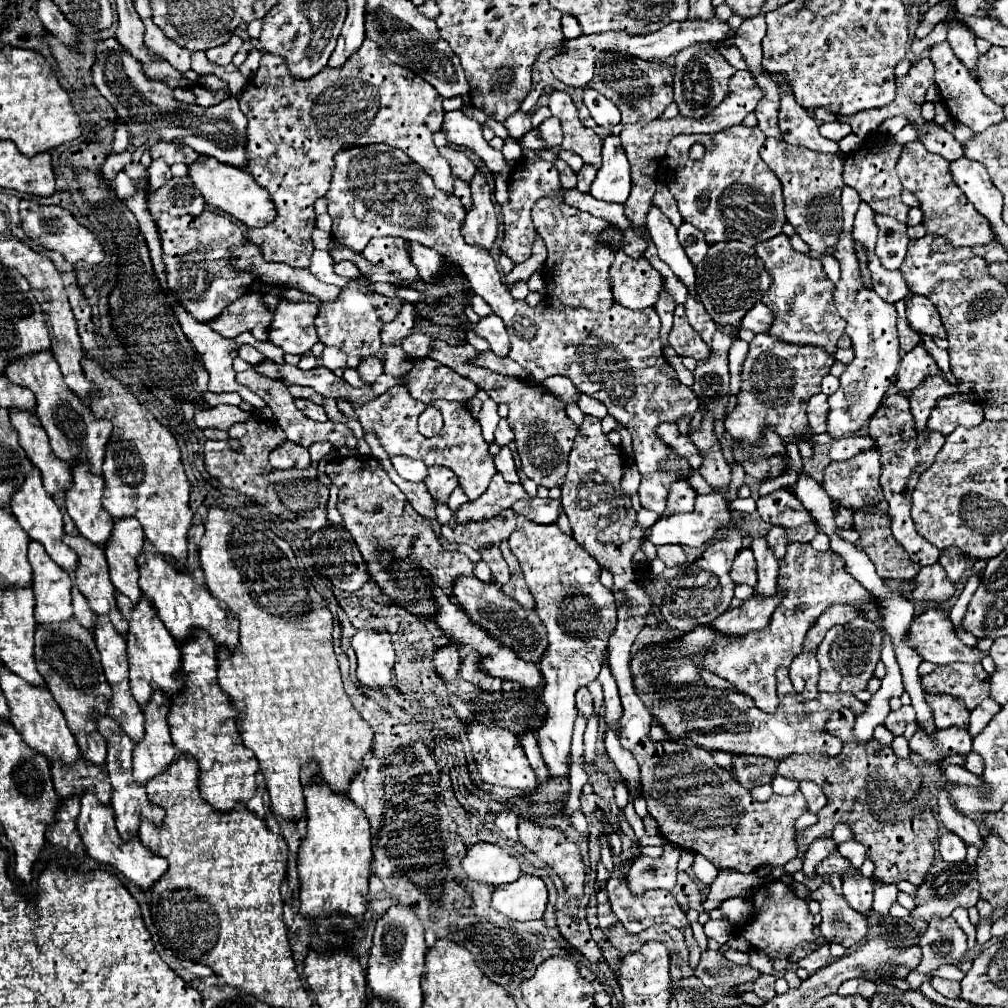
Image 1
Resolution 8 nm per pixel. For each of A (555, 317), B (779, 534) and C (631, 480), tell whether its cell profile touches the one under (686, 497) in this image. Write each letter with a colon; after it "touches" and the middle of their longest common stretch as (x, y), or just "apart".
A: touches (668, 492)
B: apart
C: apart

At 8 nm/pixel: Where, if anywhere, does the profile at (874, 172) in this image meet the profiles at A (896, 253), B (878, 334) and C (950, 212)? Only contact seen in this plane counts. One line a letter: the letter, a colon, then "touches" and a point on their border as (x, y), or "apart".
A: touches (892, 217)
B: touches (852, 188)
C: touches (896, 170)

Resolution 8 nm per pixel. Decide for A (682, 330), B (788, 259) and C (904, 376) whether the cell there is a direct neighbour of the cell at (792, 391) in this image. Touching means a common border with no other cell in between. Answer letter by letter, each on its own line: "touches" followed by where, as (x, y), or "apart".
A: apart
B: touches (800, 344)
C: apart

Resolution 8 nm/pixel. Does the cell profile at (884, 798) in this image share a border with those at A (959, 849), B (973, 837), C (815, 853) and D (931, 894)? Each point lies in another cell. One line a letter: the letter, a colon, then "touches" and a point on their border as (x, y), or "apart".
A: touches (937, 838)
B: touches (937, 818)
C: touches (812, 842)
D: touches (927, 874)

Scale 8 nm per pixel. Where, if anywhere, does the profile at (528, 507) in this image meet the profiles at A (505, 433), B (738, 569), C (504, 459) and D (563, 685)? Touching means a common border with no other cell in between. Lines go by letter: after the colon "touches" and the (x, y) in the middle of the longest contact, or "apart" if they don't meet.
A: apart
B: apart
C: apart
D: touches (534, 520)

